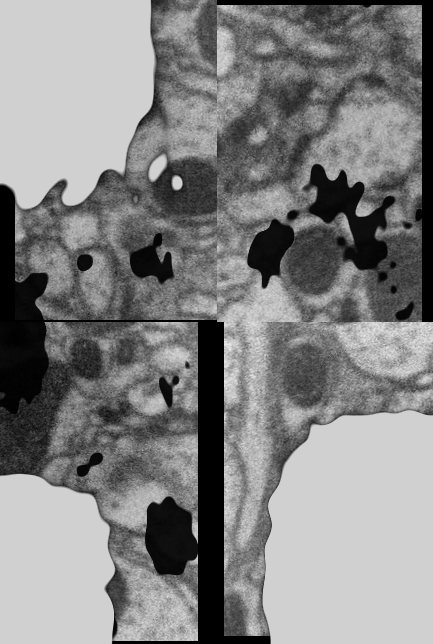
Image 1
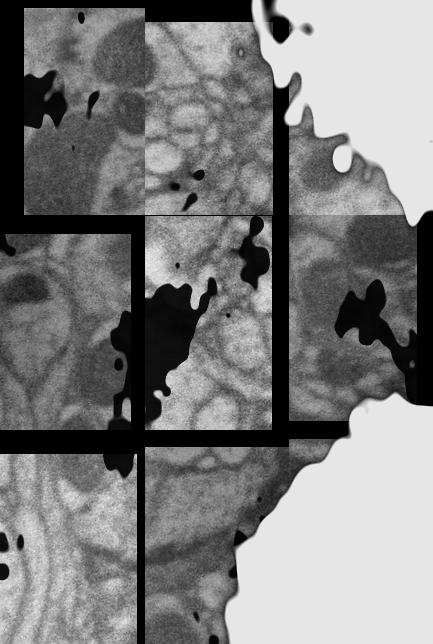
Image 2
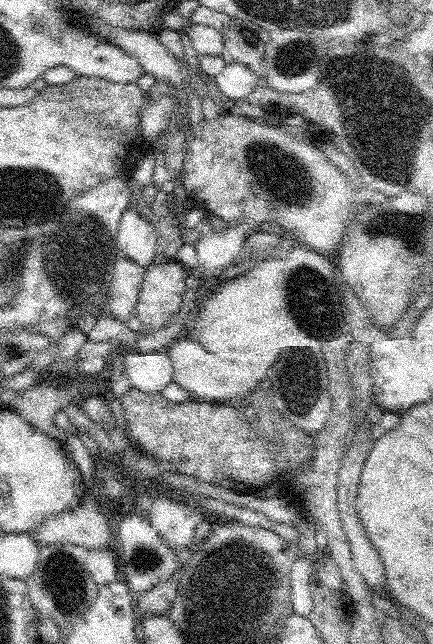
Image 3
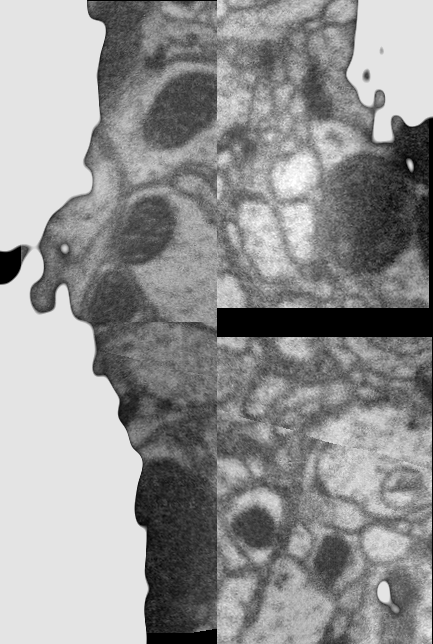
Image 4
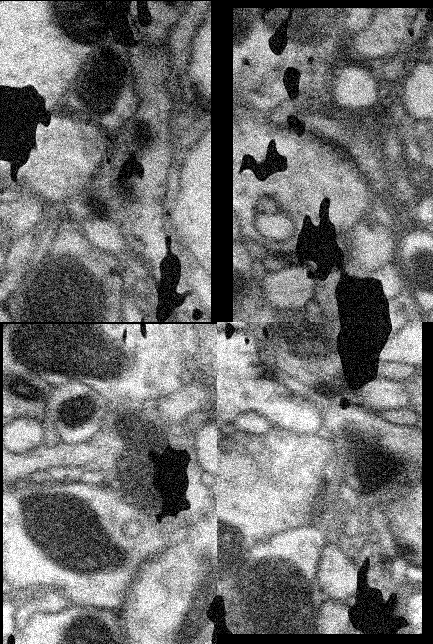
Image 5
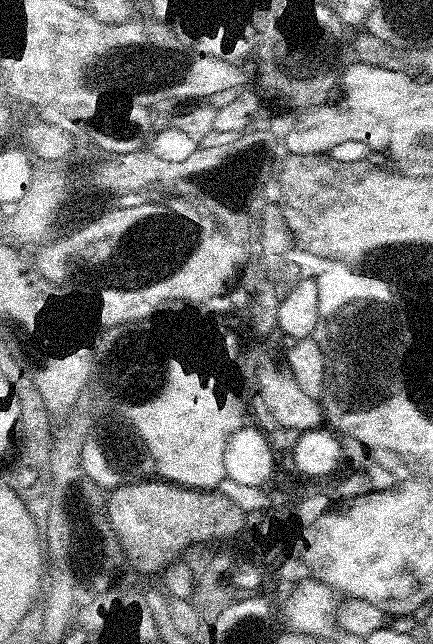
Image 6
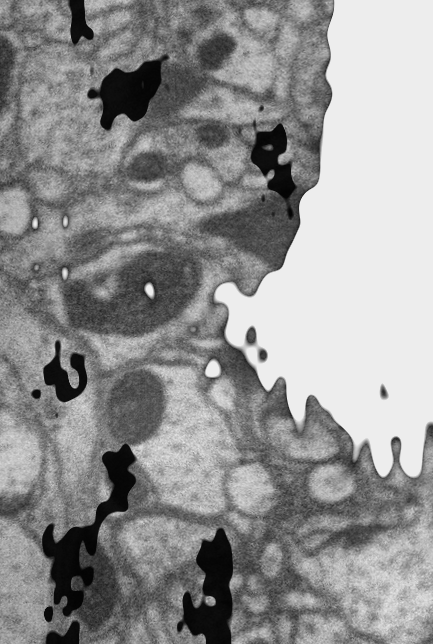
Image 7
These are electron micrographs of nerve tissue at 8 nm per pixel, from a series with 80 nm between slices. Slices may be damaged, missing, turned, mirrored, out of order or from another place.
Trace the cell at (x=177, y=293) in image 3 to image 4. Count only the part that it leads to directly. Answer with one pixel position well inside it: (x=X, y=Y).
(x=262, y=241)

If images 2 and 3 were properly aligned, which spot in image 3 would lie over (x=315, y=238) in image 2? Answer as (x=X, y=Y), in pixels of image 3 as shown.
(x=97, y=201)

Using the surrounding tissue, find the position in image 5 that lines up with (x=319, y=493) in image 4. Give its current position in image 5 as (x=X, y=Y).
(x=366, y=229)

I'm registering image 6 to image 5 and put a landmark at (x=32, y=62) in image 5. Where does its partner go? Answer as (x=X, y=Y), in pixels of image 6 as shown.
(x=185, y=430)

